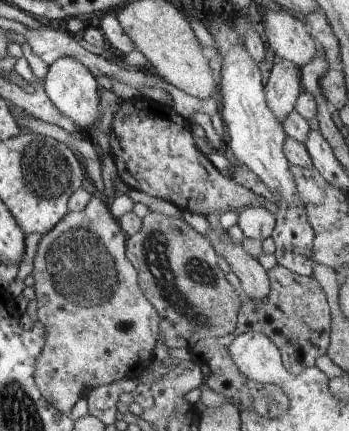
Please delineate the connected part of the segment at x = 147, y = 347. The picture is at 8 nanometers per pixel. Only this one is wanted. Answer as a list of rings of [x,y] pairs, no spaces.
[[[92,195],[80,212],[68,212],[38,244],[31,273],[35,279],[37,319],[46,327],[46,341],[37,355],[35,383],[42,397],[63,414],[70,414],[78,399],[100,385],[119,379],[138,379],[154,362],[154,345],[161,319],[146,299],[137,279],[137,269],[126,257],[128,236],[110,213],[103,195]]]

